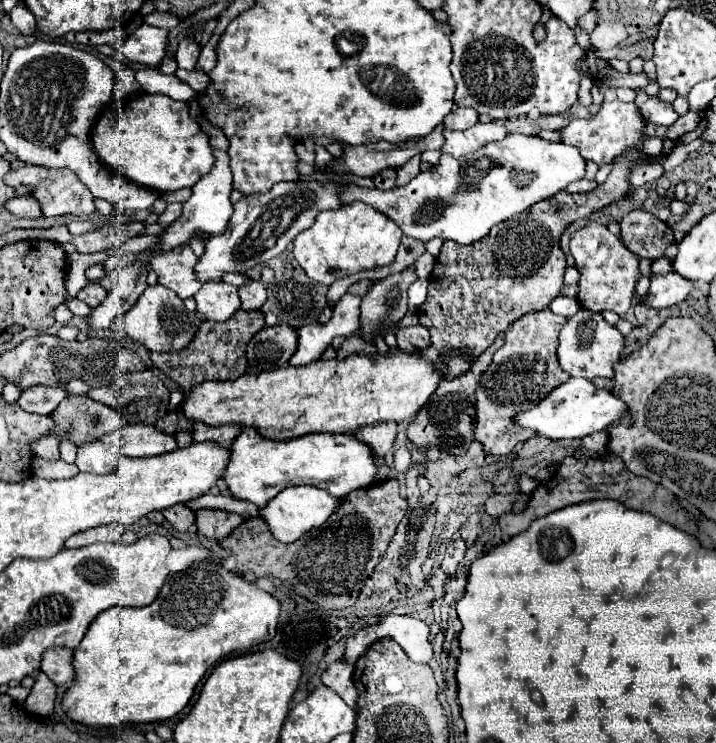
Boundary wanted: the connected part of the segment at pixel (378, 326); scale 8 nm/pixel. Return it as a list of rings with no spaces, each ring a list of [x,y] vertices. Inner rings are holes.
[[[412,268],[378,280],[368,294],[362,298],[360,306],[360,330],[362,338],[370,344],[376,334],[382,334],[384,328],[392,328],[406,314],[406,290],[416,280],[416,272]]]

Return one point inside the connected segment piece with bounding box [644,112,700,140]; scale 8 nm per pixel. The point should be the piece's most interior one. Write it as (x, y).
(687, 123)

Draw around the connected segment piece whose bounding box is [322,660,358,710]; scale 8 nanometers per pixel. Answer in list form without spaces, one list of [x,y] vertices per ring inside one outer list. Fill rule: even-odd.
[[[342,660],[334,662],[324,674],[322,674],[324,686],[332,688],[352,710],[356,710],[356,700],[358,700],[358,690],[354,688],[352,682],[352,666],[344,664]]]

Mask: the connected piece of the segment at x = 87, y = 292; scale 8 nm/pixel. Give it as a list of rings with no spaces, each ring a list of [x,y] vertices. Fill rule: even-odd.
[[[88,282],[88,286],[84,286],[84,288],[80,290],[78,298],[80,298],[82,302],[90,304],[90,308],[96,308],[98,304],[104,302],[106,294],[108,294],[108,292],[106,292],[98,282]]]

